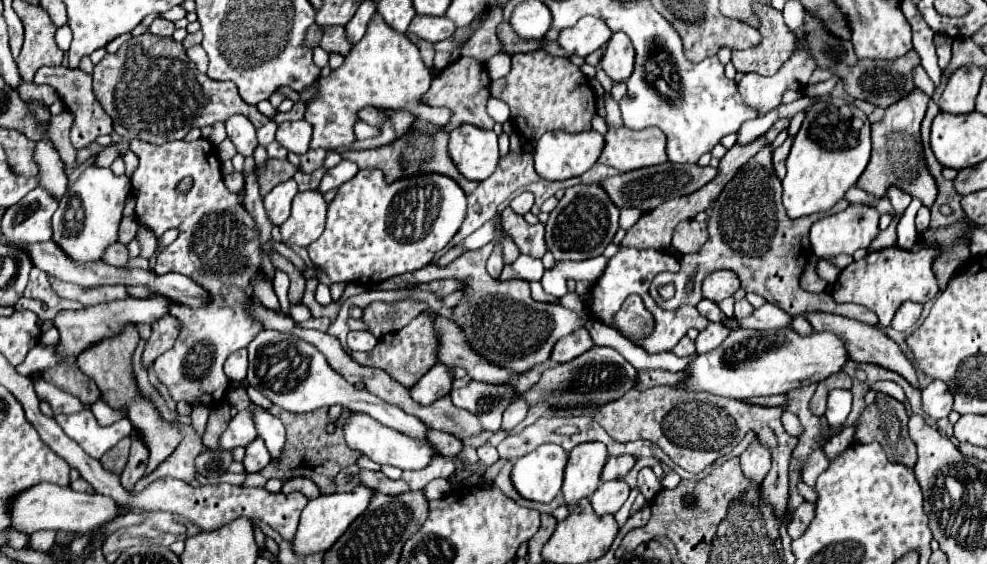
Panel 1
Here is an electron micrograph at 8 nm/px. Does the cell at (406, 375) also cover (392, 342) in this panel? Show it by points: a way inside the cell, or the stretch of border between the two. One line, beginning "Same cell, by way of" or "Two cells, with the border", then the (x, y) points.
Same cell, by way of (396, 359)

